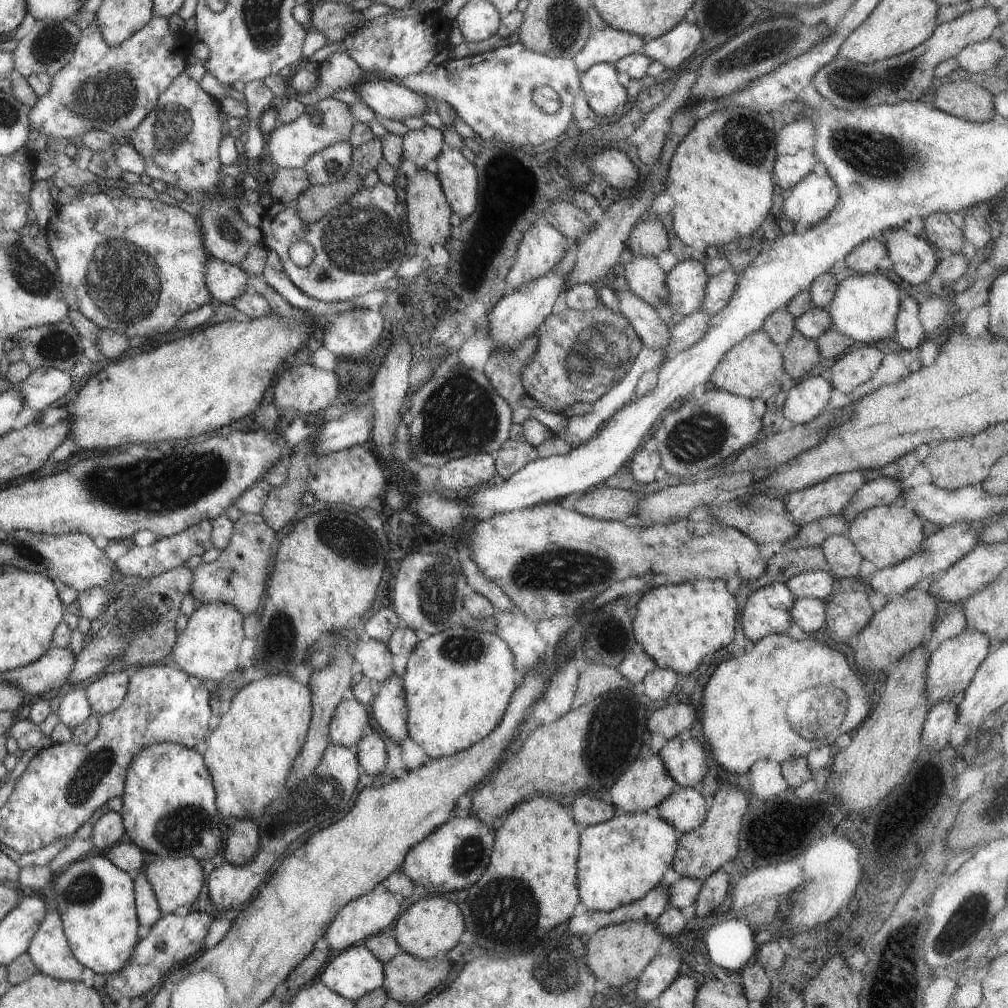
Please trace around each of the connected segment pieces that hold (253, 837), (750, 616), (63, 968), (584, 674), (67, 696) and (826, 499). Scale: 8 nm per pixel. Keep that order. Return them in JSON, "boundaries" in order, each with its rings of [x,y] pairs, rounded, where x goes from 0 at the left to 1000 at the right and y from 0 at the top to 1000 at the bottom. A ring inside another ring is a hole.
{"boundaries":[[[[233,813],[225,815],[220,849],[223,856],[238,860],[249,855],[257,841],[257,824],[253,815],[247,813]]],[[[766,577],[747,587],[739,597],[733,621],[745,637],[765,628],[779,629],[785,621],[783,604],[789,597],[788,589],[774,577]]],[[[56,903],[44,907],[26,945],[39,965],[62,973],[79,972],[83,958],[72,950]]],[[[588,659],[588,661],[582,660],[573,669],[566,702],[572,702],[574,699],[584,696],[587,692],[592,692],[608,684],[626,683],[628,685],[629,680],[619,674],[610,662],[591,659]]],[[[69,681],[63,685],[63,692],[58,699],[59,716],[70,725],[90,709],[82,681]]],[[[838,467],[824,471],[818,476],[810,478],[805,482],[791,485],[781,489],[777,500],[782,513],[791,523],[807,518],[809,515],[832,510],[833,506],[843,497],[844,491],[866,471],[864,467]]]]}

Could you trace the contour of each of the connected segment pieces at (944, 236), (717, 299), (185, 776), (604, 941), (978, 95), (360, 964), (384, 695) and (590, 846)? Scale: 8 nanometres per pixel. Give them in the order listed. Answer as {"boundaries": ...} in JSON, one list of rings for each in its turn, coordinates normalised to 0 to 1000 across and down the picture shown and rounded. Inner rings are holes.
{"boundaries":[[[[924,211],[915,217],[915,230],[920,238],[934,247],[937,252],[955,252],[956,234],[952,227],[945,223],[938,211]]],[[[725,266],[704,274],[693,307],[699,307],[704,313],[715,308],[730,287],[732,276],[733,272],[729,272]]],[[[171,736],[152,737],[138,744],[130,753],[125,766],[120,787],[121,799],[117,806],[106,805],[91,817],[88,833],[94,841],[106,841],[113,838],[122,825],[129,834],[146,845],[168,851],[193,850],[205,853],[219,843],[217,825],[217,808],[212,797],[212,782],[205,766],[201,751],[193,743]]],[[[660,900],[660,903],[649,915],[622,914],[593,921],[590,927],[579,937],[579,953],[590,972],[600,972],[603,981],[612,982],[620,974],[632,970],[634,965],[652,947],[652,939],[659,931],[670,929],[682,914],[670,900]]],[[[951,78],[929,87],[925,106],[957,120],[977,122],[986,114],[985,96],[973,84]]],[[[354,936],[327,950],[314,971],[332,986],[353,993],[379,978],[380,955]]],[[[390,669],[375,679],[368,696],[368,710],[378,722],[378,728],[397,738],[405,732],[403,702],[398,674]]],[[[612,805],[604,813],[579,821],[573,827],[571,873],[573,892],[582,903],[607,904],[634,893],[656,875],[676,829],[656,811]]]]}

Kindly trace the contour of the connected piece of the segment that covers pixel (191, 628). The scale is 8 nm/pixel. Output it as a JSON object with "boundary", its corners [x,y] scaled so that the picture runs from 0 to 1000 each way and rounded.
{"boundary":[[[209,596],[199,598],[187,612],[182,626],[175,630],[168,653],[173,661],[183,668],[199,675],[217,678],[229,665],[235,664],[235,648],[241,635],[240,615],[242,612],[227,598]]]}

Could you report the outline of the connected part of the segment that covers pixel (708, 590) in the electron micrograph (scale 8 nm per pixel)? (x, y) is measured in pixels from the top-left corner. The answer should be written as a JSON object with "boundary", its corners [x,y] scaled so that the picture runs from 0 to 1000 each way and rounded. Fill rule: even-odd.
{"boundary":[[[689,574],[638,585],[630,601],[627,631],[630,641],[652,662],[674,669],[688,667],[699,651],[721,641],[729,627],[731,598],[715,574]]]}

